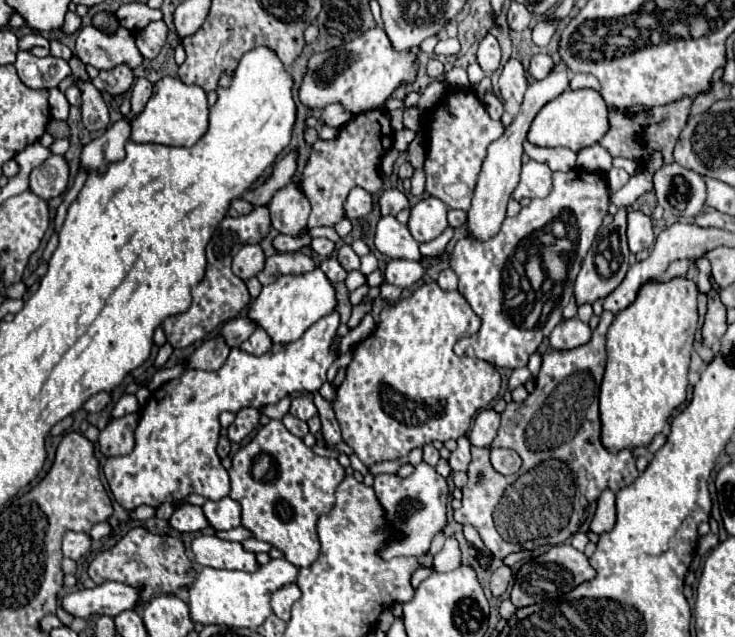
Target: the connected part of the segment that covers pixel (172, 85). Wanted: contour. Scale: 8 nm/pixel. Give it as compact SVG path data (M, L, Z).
M163 77L155 83L153 95L145 105L143 113L131 125L131 139L135 143L161 143L161 145L195 145L209 127L209 105L207 95L199 85L185 85L181 79Z

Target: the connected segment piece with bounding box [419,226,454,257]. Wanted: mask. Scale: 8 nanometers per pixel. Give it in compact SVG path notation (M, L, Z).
M448 226L439 237L433 241L421 243L419 249L422 256L435 257L445 251L445 248L454 235L454 229Z

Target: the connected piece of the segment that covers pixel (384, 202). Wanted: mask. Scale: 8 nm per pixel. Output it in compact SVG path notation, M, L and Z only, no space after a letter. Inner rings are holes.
M387 189L387 191L383 191L381 193L381 197L379 197L379 211L381 211L381 217L385 217L385 215L397 215L401 209L405 209L405 207L409 207L409 201L407 201L407 197L405 197L405 193L403 191L399 191L399 189Z

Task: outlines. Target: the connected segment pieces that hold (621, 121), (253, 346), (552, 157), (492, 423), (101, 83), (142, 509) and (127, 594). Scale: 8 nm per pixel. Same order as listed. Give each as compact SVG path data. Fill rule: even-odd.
M683 97L683 99L677 99L673 103L653 107L653 109L647 109L647 111L635 111L635 113L611 111L611 115L609 115L611 129L599 141L599 145L605 147L613 157L617 155L617 157L625 157L625 159L631 159L631 161L637 161L637 163L643 159L645 167L651 163L653 153L659 151L663 155L663 165L671 165L673 163L673 147L679 139L681 129L685 127L685 123L689 119L691 105L693 105L693 99ZM643 121L647 121L647 125L641 125ZM641 151L643 151L643 155L641 155Z
M255 329L255 333L247 339L247 341L243 341L243 345L241 345L241 349L243 351L247 351L247 353L251 353L251 355L263 355L263 353L267 353L269 349L271 349L271 339L269 339L269 335L267 333L263 333L263 329Z
M525 141L523 149L531 159L549 165L551 171L567 171L575 167L575 153L567 147L537 147Z
M483 409L477 417L475 423L469 431L469 443L473 447L491 447L491 441L495 439L495 433L499 429L499 415L493 409Z
M117 65L115 69L101 71L97 79L93 79L93 85L99 91L107 91L109 95L121 95L133 85L133 71L127 65Z
M142 505L129 512L129 516L135 521L145 521L155 516L155 508Z
M105 581L93 589L73 591L61 599L61 607L73 617L89 617L89 615L119 615L127 609L133 609L137 601L137 589Z

